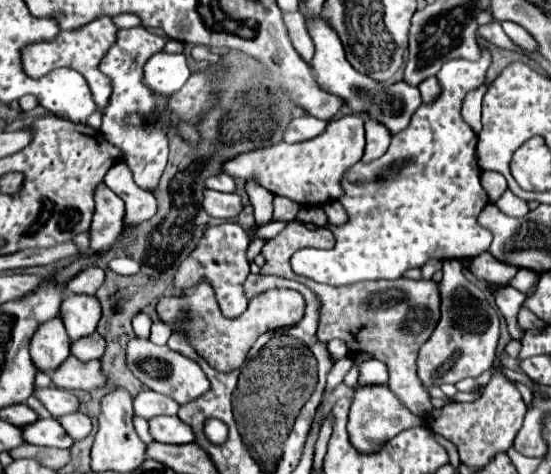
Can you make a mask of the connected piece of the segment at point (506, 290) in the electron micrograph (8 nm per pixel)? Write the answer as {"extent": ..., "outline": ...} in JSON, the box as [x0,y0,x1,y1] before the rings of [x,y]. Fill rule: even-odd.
{"extent":[489,285,525,341],"outline":[[[501,285],[501,287],[493,287],[489,289],[491,295],[495,297],[495,303],[497,303],[497,309],[503,313],[505,321],[507,321],[507,329],[511,333],[513,339],[521,341],[521,327],[517,323],[517,311],[521,307],[521,303],[525,301],[525,295],[519,293],[517,289],[513,289],[511,285]]]}

